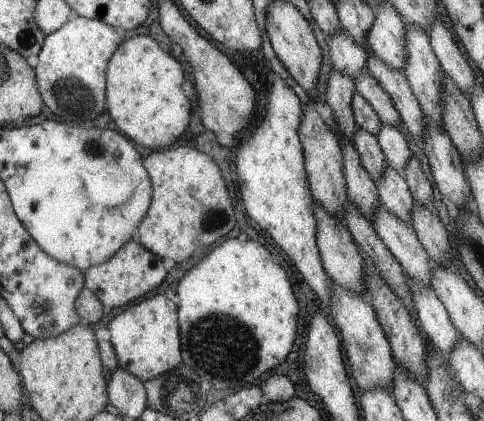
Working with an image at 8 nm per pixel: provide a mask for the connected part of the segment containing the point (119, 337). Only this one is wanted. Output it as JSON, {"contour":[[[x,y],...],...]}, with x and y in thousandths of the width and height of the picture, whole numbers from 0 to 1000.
{"contour":[[[322,698],[248,741],[221,777],[229,798],[225,810],[238,831],[246,869],[295,910],[372,874],[378,855],[366,736],[366,724],[343,701]]]}

